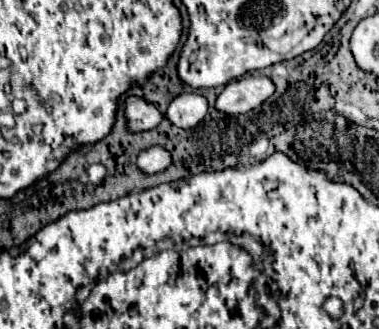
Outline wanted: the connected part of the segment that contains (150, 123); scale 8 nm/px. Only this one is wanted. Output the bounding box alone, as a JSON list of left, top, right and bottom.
[127,97,161,131]

